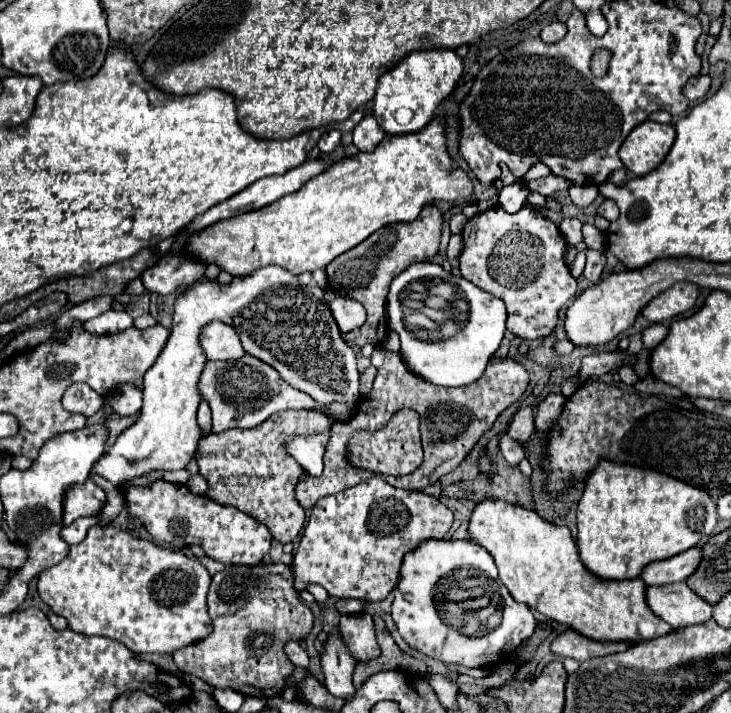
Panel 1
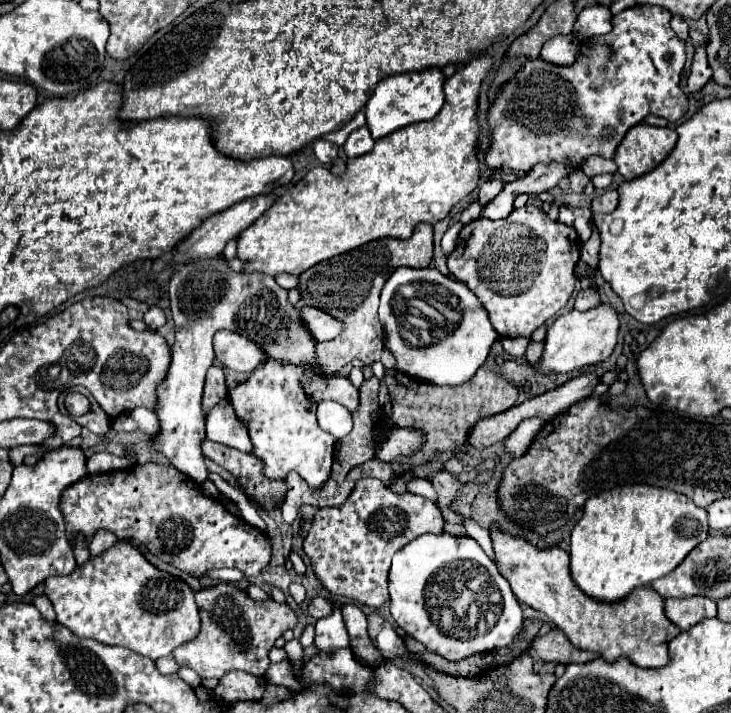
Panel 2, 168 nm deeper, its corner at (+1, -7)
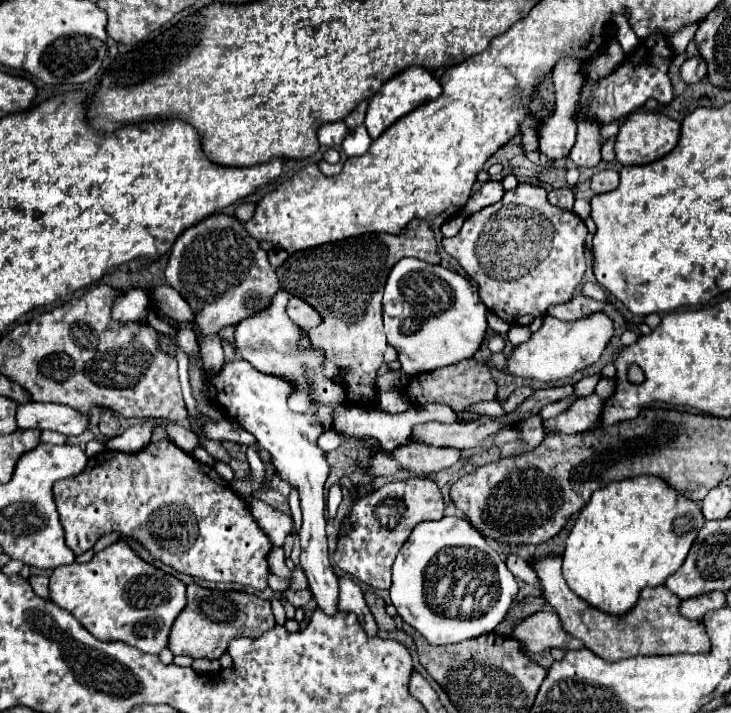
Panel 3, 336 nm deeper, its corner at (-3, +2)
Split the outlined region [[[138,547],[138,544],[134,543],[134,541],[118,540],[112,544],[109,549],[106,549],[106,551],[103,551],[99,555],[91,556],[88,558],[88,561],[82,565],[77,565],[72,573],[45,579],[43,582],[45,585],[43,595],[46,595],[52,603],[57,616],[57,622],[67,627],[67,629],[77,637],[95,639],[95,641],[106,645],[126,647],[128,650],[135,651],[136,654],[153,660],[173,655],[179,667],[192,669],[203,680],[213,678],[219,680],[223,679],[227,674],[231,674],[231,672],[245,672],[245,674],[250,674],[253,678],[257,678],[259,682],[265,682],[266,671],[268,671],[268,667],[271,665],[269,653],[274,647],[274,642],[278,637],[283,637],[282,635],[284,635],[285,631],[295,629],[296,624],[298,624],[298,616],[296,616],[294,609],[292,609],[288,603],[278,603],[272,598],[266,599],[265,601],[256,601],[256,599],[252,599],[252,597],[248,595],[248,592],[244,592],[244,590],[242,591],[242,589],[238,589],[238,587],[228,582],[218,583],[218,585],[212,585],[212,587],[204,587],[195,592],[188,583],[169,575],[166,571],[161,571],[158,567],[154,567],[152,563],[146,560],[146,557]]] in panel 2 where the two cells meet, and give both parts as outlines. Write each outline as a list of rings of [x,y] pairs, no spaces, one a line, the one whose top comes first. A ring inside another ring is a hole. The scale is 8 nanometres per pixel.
[[[118,540],[72,573],[48,577],[44,594],[52,603],[57,622],[73,635],[106,645],[126,647],[155,660],[173,655],[178,646],[192,642],[200,633],[196,592],[188,583],[161,571],[146,560],[134,541]]]
[[[228,582],[200,589],[196,592],[195,601],[200,610],[200,633],[192,642],[173,651],[178,666],[192,669],[203,680],[219,680],[231,672],[245,672],[259,682],[265,682],[274,642],[298,624],[294,609],[288,603],[278,603],[272,598],[256,601],[248,592]]]

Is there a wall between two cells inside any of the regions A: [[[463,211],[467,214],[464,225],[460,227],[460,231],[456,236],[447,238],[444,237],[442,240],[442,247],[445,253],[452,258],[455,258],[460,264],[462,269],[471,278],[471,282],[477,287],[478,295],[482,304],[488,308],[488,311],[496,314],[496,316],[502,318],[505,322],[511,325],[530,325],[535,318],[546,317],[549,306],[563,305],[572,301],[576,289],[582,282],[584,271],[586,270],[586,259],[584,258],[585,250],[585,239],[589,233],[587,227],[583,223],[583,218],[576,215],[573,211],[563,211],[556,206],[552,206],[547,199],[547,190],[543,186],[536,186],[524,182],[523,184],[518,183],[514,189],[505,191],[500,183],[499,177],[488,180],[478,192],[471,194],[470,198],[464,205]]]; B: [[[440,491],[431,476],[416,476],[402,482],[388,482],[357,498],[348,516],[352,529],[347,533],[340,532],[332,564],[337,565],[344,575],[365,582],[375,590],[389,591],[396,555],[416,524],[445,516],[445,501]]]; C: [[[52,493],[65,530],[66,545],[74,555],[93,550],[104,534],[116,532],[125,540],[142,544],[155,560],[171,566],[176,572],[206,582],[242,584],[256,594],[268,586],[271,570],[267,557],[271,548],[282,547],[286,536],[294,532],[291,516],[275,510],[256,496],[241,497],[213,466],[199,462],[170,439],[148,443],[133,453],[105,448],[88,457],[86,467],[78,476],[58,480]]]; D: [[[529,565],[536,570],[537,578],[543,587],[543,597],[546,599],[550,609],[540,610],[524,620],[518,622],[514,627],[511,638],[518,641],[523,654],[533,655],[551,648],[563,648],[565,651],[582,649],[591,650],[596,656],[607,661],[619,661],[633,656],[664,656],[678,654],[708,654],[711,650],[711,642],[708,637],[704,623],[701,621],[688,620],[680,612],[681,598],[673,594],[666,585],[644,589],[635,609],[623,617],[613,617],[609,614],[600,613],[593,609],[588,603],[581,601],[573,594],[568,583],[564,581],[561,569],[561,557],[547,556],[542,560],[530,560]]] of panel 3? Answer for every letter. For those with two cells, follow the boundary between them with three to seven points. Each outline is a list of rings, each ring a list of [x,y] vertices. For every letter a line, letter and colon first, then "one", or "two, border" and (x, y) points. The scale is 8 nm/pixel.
A: two, border (505, 191), (497, 201), (467, 215)
B: one
C: two, border (243, 497), (255, 522), (273, 546)
D: two, border (549, 609), (552, 609), (558, 616), (558, 622), (570, 634), (579, 639), (584, 646)

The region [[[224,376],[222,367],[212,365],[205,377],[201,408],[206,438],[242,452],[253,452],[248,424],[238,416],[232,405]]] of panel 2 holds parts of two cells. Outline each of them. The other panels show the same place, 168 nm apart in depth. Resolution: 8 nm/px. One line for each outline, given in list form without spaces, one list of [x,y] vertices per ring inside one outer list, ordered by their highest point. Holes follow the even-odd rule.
[[[212,365],[208,369],[205,377],[205,386],[201,400],[202,414],[204,418],[208,418],[208,414],[217,405],[221,399],[224,399],[226,394],[229,394],[227,384],[224,379],[224,372],[222,367]]]
[[[229,394],[205,418],[205,432],[210,441],[223,443],[242,452],[253,452],[248,424],[238,416]]]

